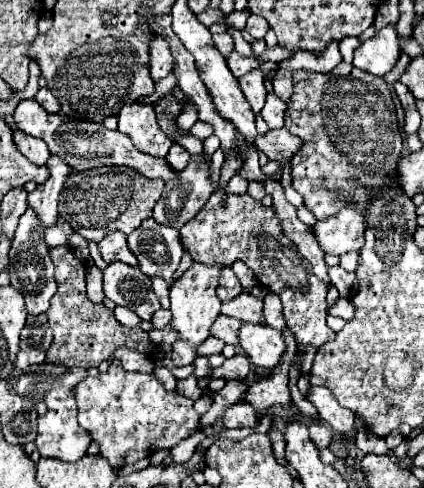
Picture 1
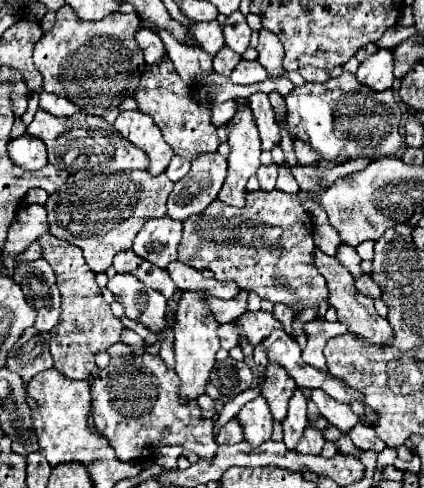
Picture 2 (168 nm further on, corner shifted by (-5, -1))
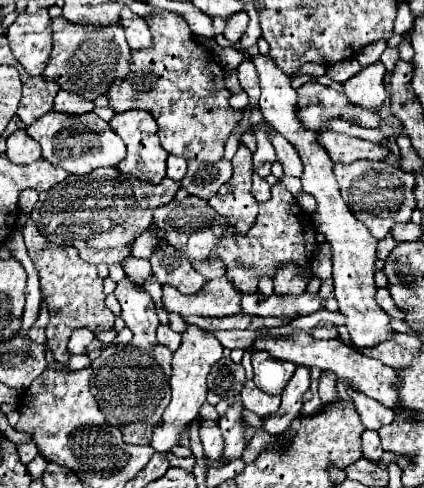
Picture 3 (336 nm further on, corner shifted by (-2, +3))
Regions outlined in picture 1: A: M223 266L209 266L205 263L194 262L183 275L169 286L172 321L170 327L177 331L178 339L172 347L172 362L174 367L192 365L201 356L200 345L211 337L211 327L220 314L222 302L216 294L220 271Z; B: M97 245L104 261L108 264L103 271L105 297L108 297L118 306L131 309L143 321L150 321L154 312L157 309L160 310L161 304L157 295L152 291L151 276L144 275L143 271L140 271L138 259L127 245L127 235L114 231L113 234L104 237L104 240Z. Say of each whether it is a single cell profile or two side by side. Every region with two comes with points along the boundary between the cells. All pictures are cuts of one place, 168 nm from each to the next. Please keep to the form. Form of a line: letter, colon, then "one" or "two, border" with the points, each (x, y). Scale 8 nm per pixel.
A: one
B: two, border (108, 264), (120, 261), (138, 268)

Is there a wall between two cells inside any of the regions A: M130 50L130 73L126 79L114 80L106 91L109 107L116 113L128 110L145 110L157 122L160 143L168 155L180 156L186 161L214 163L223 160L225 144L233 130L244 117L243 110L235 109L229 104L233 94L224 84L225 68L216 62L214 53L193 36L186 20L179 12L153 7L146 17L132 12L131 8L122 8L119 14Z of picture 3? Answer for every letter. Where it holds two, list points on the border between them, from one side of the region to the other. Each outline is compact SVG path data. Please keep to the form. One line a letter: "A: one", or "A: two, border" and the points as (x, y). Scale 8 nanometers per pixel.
A: two, border (145, 18), (151, 35), (151, 44), (147, 47), (131, 49)

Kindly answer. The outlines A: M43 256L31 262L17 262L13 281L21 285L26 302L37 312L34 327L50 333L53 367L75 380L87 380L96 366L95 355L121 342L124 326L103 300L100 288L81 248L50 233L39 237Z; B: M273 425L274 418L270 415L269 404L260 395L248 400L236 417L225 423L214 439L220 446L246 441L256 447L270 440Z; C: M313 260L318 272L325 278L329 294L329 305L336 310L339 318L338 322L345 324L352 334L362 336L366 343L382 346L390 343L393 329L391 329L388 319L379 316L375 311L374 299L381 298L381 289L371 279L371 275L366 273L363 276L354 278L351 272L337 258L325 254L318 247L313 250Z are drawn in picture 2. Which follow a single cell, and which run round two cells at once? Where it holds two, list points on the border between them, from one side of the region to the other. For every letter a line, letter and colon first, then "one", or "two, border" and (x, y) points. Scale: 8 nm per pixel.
A: two, border (42, 258), (54, 271), (59, 293), (59, 317), (50, 333)
B: two, border (236, 416), (241, 428), (244, 440)
C: two, border (354, 278), (354, 286), (364, 295), (373, 299)

